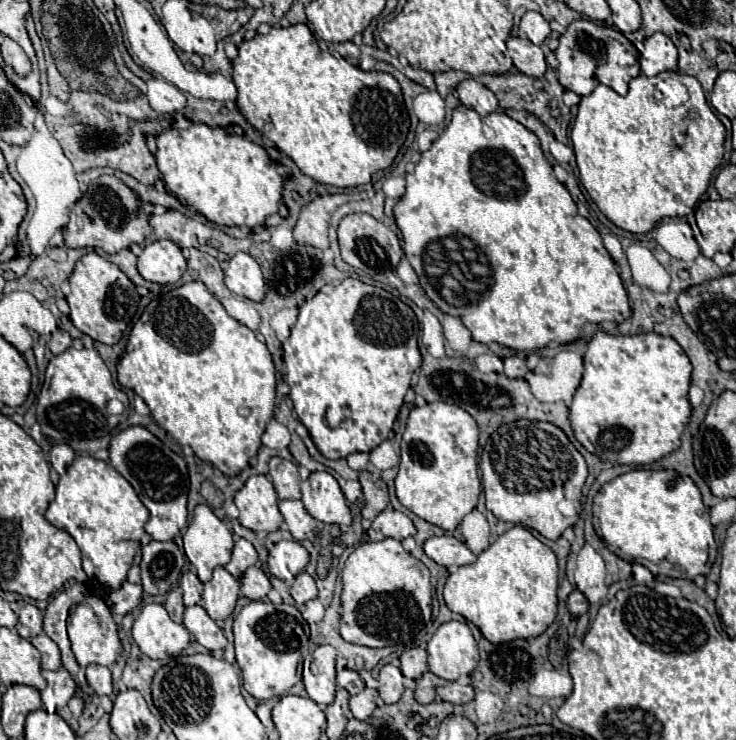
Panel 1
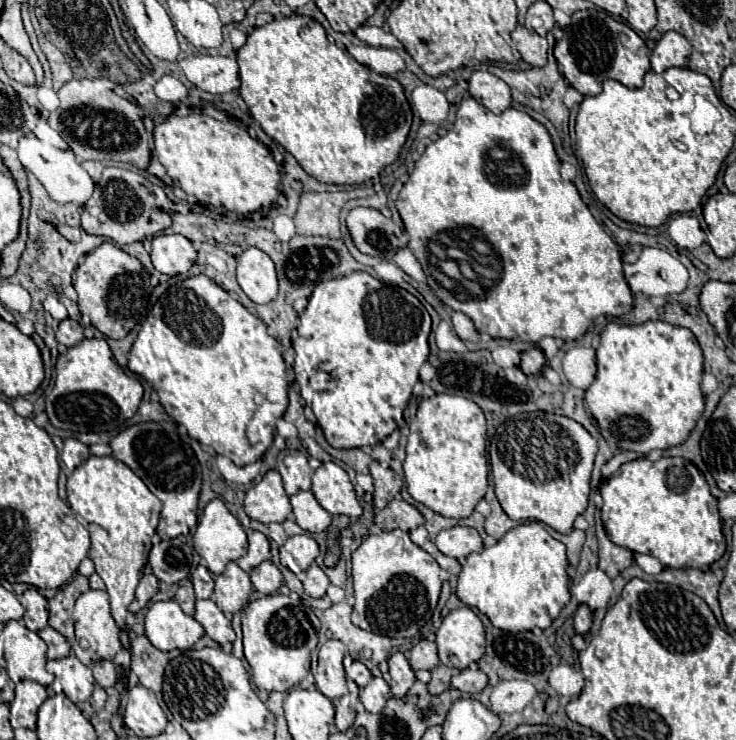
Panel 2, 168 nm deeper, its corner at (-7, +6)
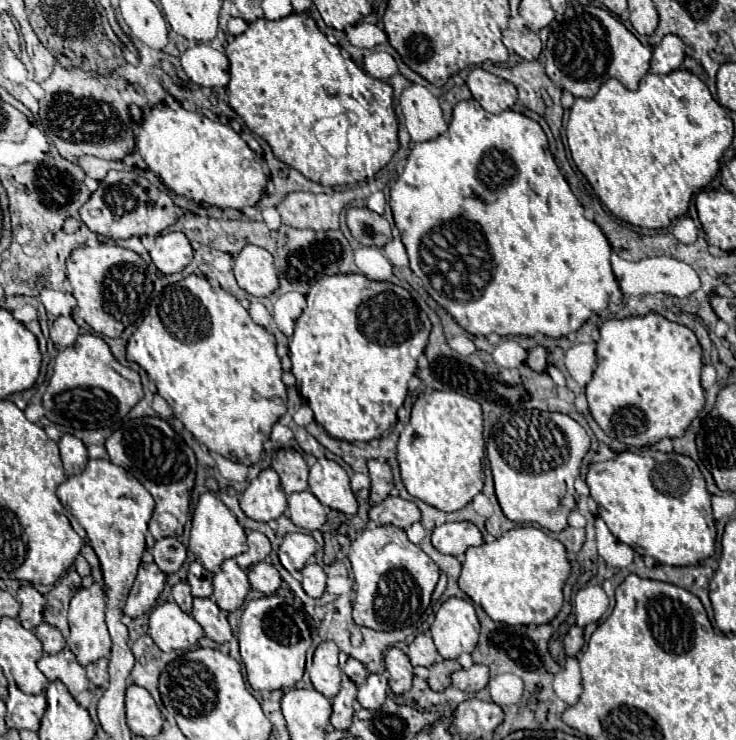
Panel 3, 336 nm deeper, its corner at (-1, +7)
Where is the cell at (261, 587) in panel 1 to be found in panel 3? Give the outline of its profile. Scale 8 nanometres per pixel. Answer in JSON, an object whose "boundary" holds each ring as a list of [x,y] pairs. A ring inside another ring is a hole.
{"boundary":[[[259,562],[255,566],[251,566],[247,570],[247,576],[249,576],[249,582],[255,590],[263,592],[263,594],[273,594],[279,590],[281,586],[281,576],[277,572],[277,568],[269,562]]]}

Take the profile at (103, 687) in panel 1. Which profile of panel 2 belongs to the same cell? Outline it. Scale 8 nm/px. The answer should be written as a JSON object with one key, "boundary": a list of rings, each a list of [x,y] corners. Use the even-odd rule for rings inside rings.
{"boundary":[[[95,661],[93,663],[93,677],[95,681],[103,687],[103,689],[109,689],[115,685],[117,681],[117,671],[115,671],[115,665],[111,661]]]}

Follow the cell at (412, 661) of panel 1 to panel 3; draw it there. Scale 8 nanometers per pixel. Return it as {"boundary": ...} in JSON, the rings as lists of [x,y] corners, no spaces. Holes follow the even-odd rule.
{"boundary":[[[419,634],[411,644],[407,652],[413,666],[433,666],[437,662],[437,650],[433,644],[433,638],[429,634]]]}

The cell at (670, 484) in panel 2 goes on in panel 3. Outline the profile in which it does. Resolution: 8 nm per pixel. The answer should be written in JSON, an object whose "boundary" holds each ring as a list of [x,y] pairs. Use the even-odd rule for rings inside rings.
{"boundary":[[[625,450],[613,460],[591,464],[587,478],[591,498],[597,502],[599,516],[609,526],[611,534],[629,544],[633,550],[655,558],[669,566],[691,566],[715,552],[715,518],[711,512],[711,494],[707,492],[705,478],[689,456],[665,454],[655,450],[641,450],[641,456]]]}

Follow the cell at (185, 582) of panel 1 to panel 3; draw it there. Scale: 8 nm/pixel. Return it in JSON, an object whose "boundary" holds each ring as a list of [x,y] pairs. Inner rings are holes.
{"boundary":[[[193,562],[189,566],[189,576],[187,576],[187,582],[191,584],[191,594],[197,598],[203,598],[203,596],[211,596],[213,594],[213,574],[207,572],[199,562]]]}

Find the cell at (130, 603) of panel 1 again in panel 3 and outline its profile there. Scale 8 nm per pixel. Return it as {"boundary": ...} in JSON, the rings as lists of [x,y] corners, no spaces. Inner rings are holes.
{"boundary":[[[155,562],[141,564],[133,588],[127,594],[123,614],[131,618],[143,616],[155,606],[163,588],[165,588],[165,574],[159,570],[159,566]]]}

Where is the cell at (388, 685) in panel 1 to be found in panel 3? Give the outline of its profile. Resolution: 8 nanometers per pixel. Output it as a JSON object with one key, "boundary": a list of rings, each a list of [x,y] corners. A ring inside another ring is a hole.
{"boundary":[[[391,648],[385,654],[385,670],[389,674],[389,686],[395,694],[405,694],[411,688],[413,680],[413,666],[403,650]]]}

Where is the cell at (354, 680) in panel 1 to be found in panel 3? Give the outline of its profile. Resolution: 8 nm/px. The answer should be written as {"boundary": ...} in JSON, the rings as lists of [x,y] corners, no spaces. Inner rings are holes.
{"boundary":[[[347,658],[345,666],[343,666],[343,672],[345,672],[357,686],[361,686],[361,684],[367,680],[367,676],[369,676],[367,668],[365,668],[359,660],[355,660],[355,658]]]}

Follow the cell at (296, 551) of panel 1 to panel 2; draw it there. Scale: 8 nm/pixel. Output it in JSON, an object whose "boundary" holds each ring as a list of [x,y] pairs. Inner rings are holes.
{"boundary":[[[293,535],[287,539],[287,543],[283,545],[287,553],[291,553],[297,561],[297,565],[305,571],[315,557],[319,555],[319,545],[315,543],[315,539],[311,539],[309,535]]]}

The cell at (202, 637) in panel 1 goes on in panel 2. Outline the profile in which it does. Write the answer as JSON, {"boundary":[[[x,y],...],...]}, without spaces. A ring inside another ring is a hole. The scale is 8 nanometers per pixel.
{"boundary":[[[197,601],[195,603],[195,615],[193,615],[205,629],[205,633],[217,641],[219,645],[225,645],[229,641],[235,641],[235,631],[231,627],[231,621],[223,615],[223,611],[211,601]]]}

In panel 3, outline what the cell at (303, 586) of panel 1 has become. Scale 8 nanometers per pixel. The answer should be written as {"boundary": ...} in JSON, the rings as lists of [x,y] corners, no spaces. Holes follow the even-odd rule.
{"boundary":[[[309,562],[303,570],[301,570],[301,574],[303,574],[303,590],[311,596],[311,598],[321,598],[323,596],[323,592],[325,592],[325,572],[323,572],[323,568],[319,566],[319,564],[315,564],[315,562]]]}

